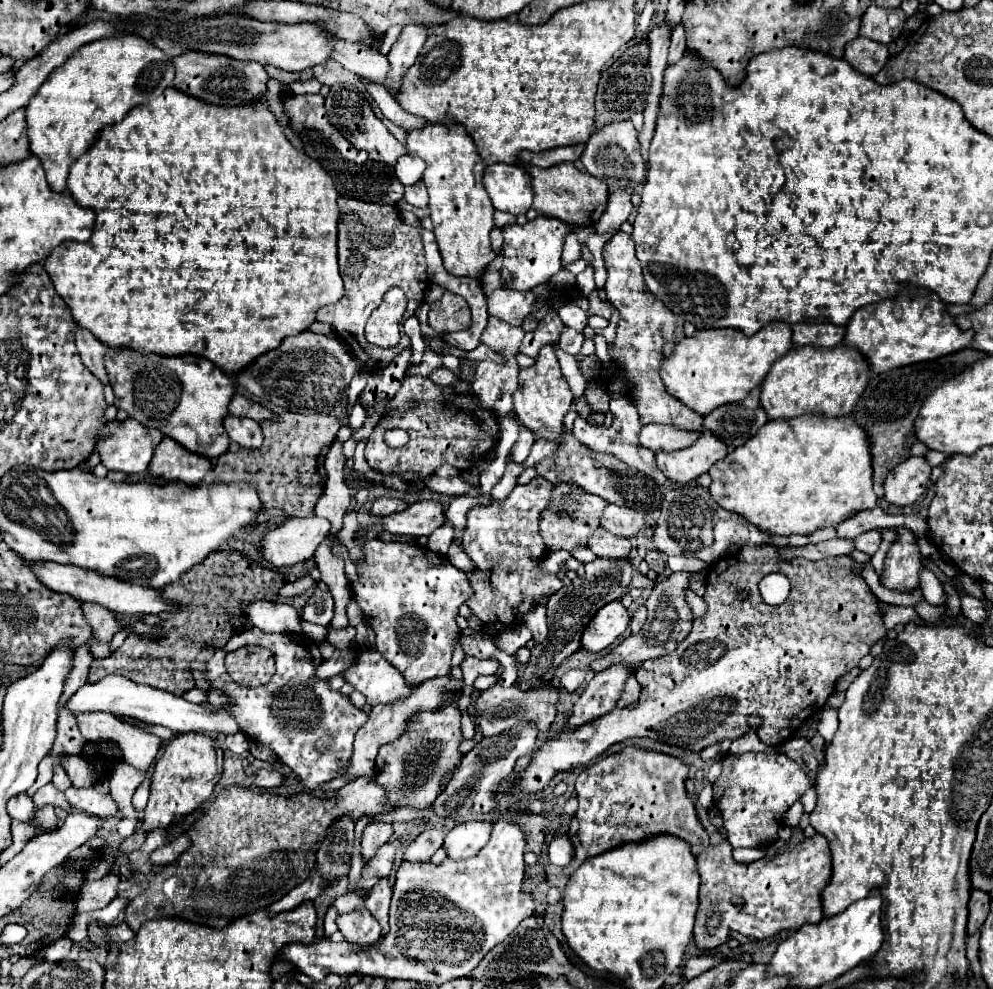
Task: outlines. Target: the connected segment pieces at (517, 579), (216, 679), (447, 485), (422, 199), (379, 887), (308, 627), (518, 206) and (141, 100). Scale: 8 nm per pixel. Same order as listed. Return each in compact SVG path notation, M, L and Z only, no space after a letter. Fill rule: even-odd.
M535 477L527 485L517 485L507 501L493 501L489 507L473 507L467 513L461 535L461 549L473 561L473 571L467 573L473 597L469 597L467 607L483 621L479 633L493 643L505 629L521 625L525 613L537 605L545 605L547 597L563 585L557 575L543 571L541 567L547 549L539 535L539 519L549 507L551 489L551 481Z
M217 651L211 661L207 663L209 671L207 671L207 679L209 679L209 685L217 687L217 689L225 689L225 681L231 681L227 671L225 671L225 665L223 665L223 657L225 657L225 651Z
M433 475L433 479L429 483L425 483L427 489L431 491L437 491L437 493L443 493L443 495L451 495L451 497L459 497L459 495L467 495L467 493L475 493L475 487L465 483L463 479L459 477L453 477L453 479L441 479L437 475Z
M419 181L415 185L409 185L405 187L405 201L413 207L427 207L427 189L425 189L425 183Z
M381 879L371 893L365 899L365 907L367 911L379 921L381 925L381 939L385 937L385 933L389 931L389 919L387 919L387 911L389 911L389 903L391 903L391 883L389 879Z
M303 621L302 628L303 632L313 641L323 642L326 640L327 629L325 627L315 625L308 621Z
M495 163L487 165L483 175L483 185L491 197L497 211L507 211L513 215L527 213L533 203L531 177L519 165Z
M109 37L77 49L77 53L73 53L73 57L65 61L65 65L57 67L45 79L45 83L37 89L35 97L31 97L31 101L25 107L29 149L31 155L35 155L43 163L49 187L53 191L65 191L69 165L85 151L89 151L89 147L97 141L99 133L109 123L121 121L129 113L129 109L137 105L145 105L153 97L159 97L167 87L171 87L173 77L175 77L175 69L171 57L167 57L161 49L149 45L141 37Z

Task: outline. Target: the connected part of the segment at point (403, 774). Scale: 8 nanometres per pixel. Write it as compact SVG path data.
M451 703L451 705L447 705L445 709L439 709L439 711L435 711L435 713L421 713L421 715L417 717L417 721L413 721L413 723L409 725L409 729L407 729L407 733L405 733L403 737L399 737L399 739L393 741L393 743L383 745L383 747L379 749L379 755L377 755L377 779L375 779L375 781L377 781L377 785L381 785L381 787L387 789L387 793L389 793L389 805L393 805L393 807L413 807L413 809L431 809L431 803L435 801L435 797L437 797L437 793L439 793L439 789L441 789L441 777L445 775L447 769L459 765L459 761L461 761L461 753L459 753L459 749L457 749L459 743L461 743L461 709L459 709L457 703Z

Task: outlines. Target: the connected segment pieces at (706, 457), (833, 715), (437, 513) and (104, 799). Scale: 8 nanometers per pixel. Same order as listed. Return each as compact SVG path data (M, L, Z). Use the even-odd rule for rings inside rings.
M703 431L701 441L695 441L689 449L673 451L673 453L657 453L655 461L663 475L675 483L685 485L699 475L707 473L711 465L727 455L727 447L713 437L713 433Z
M825 707L821 711L821 721L819 721L819 733L823 735L825 741L829 741L833 737L833 733L837 731L839 719L837 719L837 709L835 707Z
M417 501L401 513L393 513L381 519L381 527L391 535L421 537L433 533L445 523L443 505L437 501Z
M71 787L71 789L65 791L65 795L67 795L73 809L89 813L93 817L107 819L107 817L115 817L119 813L117 803L113 801L113 797L97 793L93 787L89 787L89 789Z

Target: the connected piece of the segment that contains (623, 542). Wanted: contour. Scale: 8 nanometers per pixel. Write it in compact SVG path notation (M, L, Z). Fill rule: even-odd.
M597 529L593 537L589 537L589 549L597 557L627 557L629 555L629 539L619 539L605 529Z

